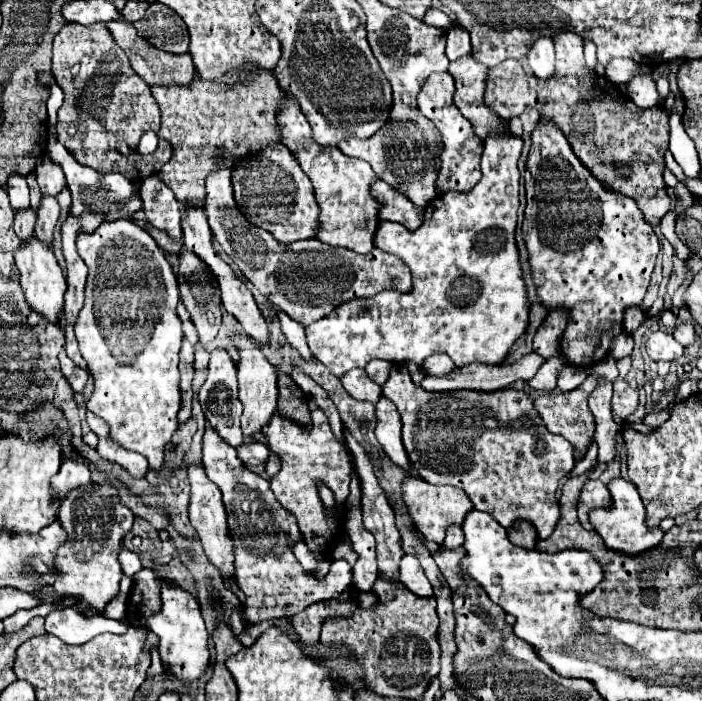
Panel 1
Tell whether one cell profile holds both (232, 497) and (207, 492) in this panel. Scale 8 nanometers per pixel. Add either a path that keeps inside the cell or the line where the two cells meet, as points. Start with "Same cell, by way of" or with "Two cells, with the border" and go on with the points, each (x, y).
Two cells, with the border (202, 464), (207, 477), (221, 490), (222, 500), (228, 513), (229, 531), (235, 540), (234, 577)

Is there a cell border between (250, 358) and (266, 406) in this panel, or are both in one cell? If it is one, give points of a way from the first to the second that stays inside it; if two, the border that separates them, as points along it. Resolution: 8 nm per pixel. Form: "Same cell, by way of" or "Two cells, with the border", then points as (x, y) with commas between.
Same cell, by way of (263, 394)

